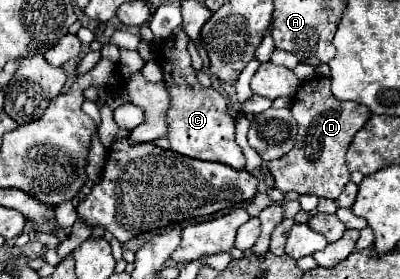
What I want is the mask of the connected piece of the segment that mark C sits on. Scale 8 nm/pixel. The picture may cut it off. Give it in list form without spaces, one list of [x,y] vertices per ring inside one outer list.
[[[180,27],[174,29],[174,33],[166,39],[166,43],[152,45],[154,61],[158,61],[158,65],[162,67],[164,85],[170,93],[170,107],[166,111],[168,133],[162,139],[156,139],[154,143],[162,149],[170,149],[186,157],[194,157],[202,161],[218,161],[234,169],[244,169],[246,159],[242,149],[234,141],[234,119],[228,115],[226,99],[216,89],[204,89],[198,83],[186,47],[188,47],[188,39]]]

